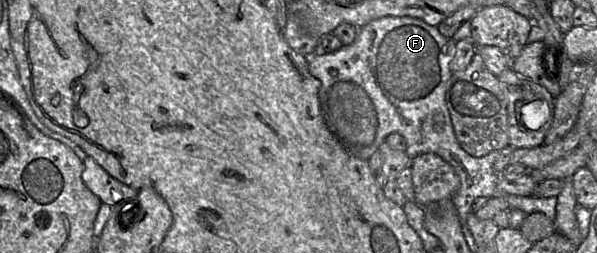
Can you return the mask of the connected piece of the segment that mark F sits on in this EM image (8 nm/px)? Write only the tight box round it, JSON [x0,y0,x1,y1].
[308,16,557,234]

